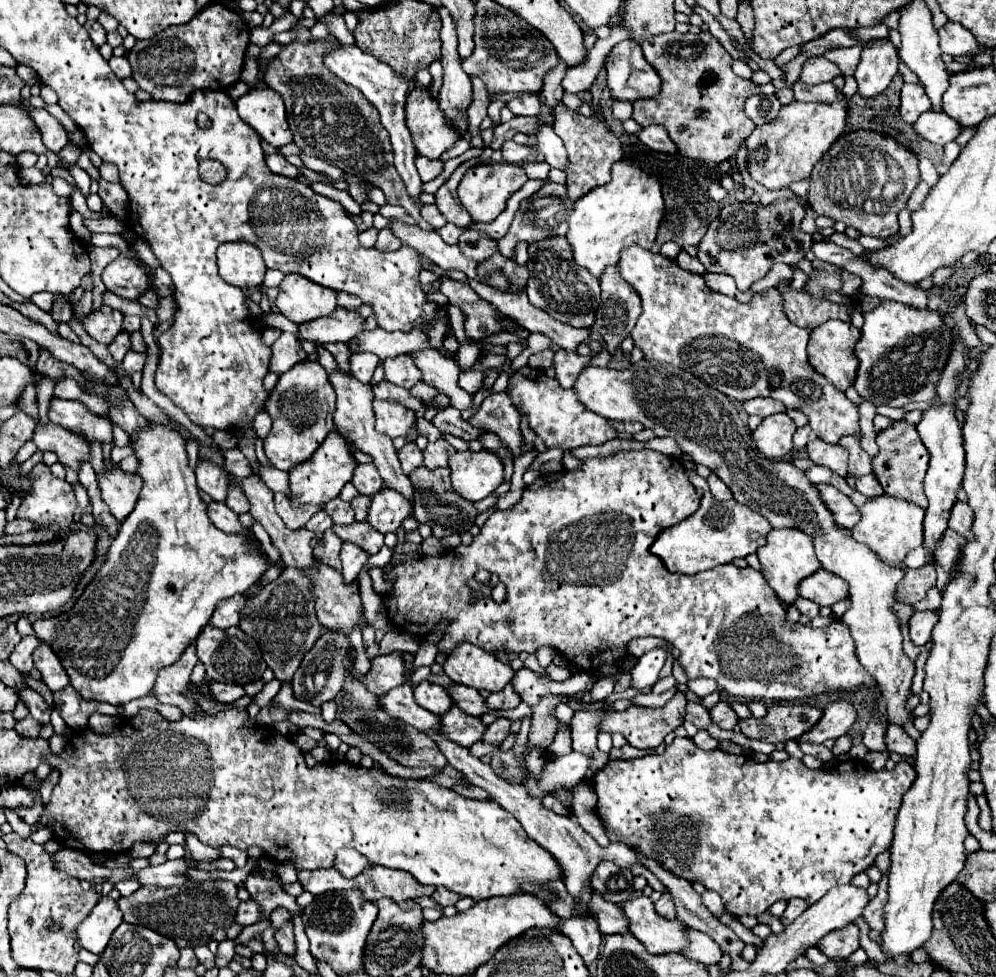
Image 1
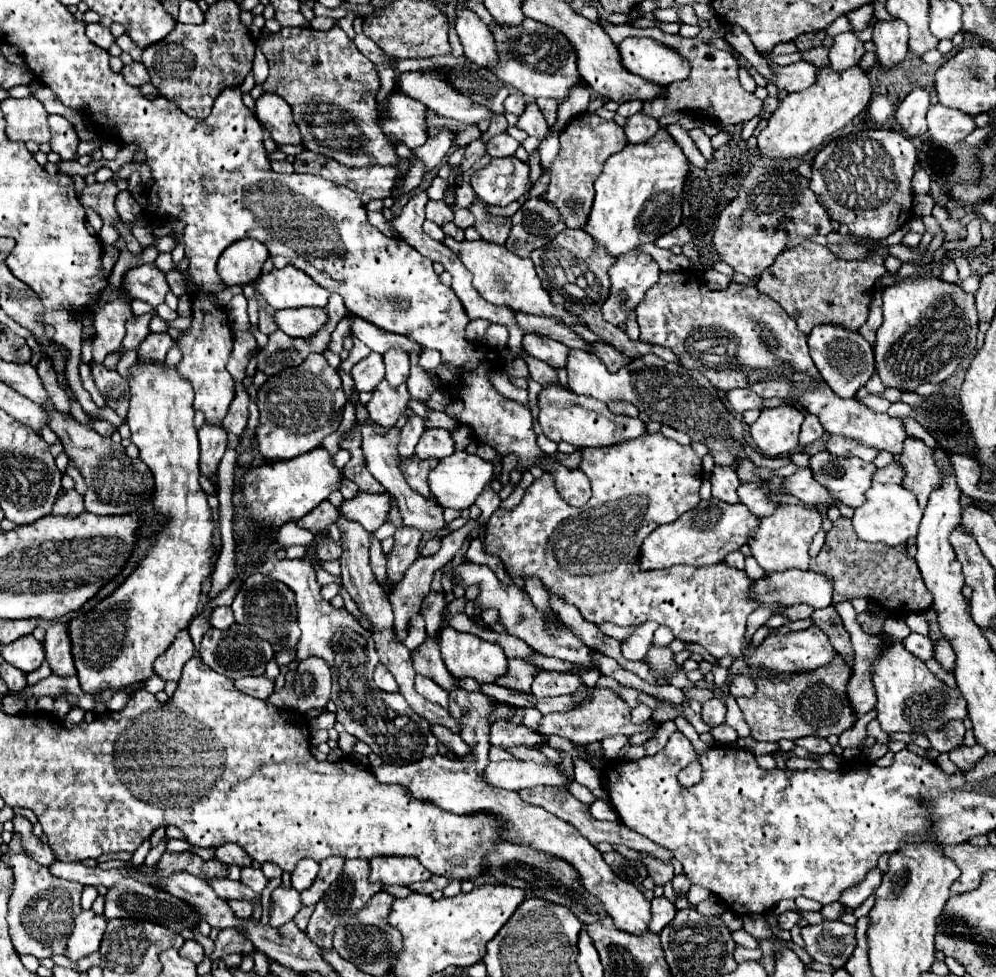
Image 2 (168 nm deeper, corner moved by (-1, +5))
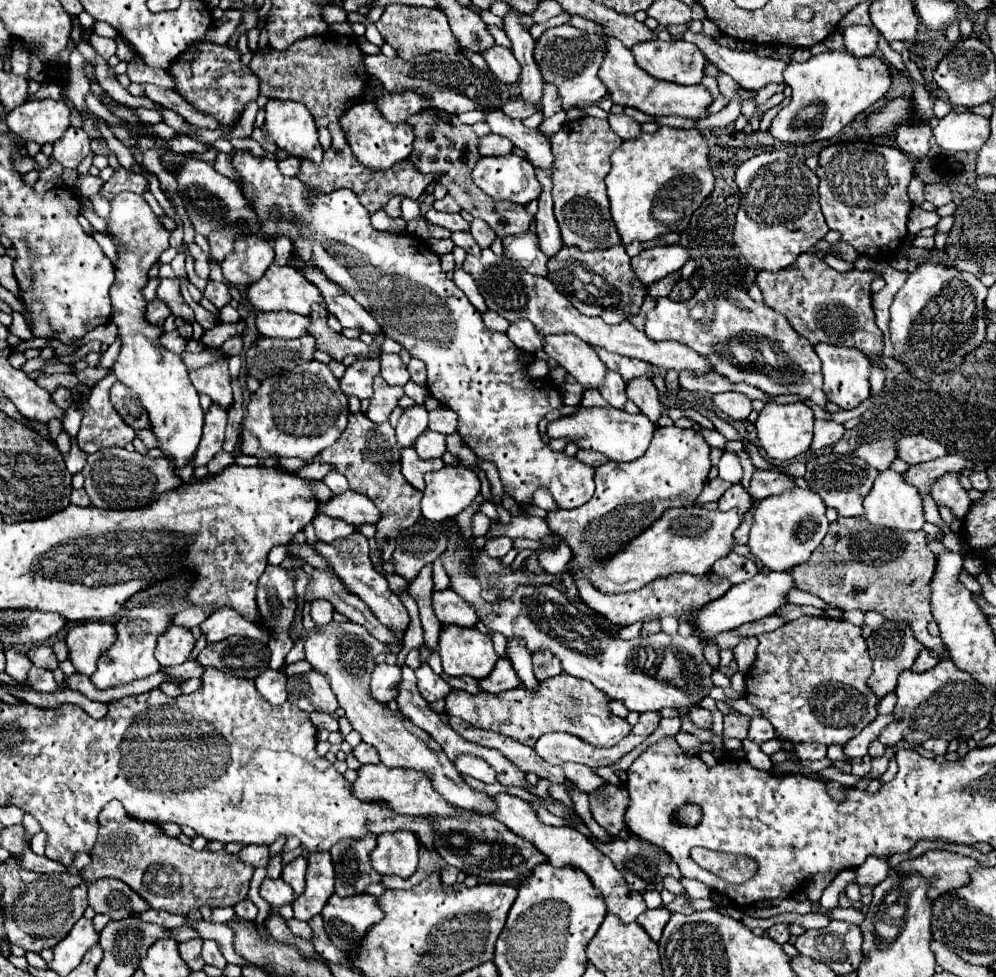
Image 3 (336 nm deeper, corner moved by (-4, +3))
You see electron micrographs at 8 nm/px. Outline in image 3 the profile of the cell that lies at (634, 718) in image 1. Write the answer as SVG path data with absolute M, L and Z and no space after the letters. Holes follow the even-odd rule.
M565 673L545 683L539 683L537 695L529 695L525 687L517 691L505 691L501 695L489 695L489 693L471 695L467 691L451 691L451 695L445 701L447 701L445 711L449 715L461 717L473 727L491 729L495 733L509 735L511 739L529 747L533 747L535 739L539 739L543 733L553 733L553 731L571 733L593 747L613 747L631 731L627 719L607 711L605 703L609 703L609 697L605 697L605 694L589 681Z

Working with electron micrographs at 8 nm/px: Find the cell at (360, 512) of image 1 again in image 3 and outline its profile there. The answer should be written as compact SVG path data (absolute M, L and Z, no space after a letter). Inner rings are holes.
M331 471L331 473L323 479L323 483L325 483L333 493L345 493L345 491L349 489L347 479L345 479L339 471Z

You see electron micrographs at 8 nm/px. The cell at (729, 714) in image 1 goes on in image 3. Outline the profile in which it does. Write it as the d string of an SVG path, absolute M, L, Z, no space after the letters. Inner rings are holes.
M693 707L689 717L701 729L711 729L711 725L713 725L713 713L709 709L705 709L705 707Z

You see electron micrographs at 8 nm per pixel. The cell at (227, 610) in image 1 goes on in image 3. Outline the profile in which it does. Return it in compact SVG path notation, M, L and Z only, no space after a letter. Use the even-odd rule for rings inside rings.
M221 607L217 611L213 611L203 623L201 623L201 631L207 635L209 643L221 641L225 637L231 635L243 635L243 637L253 637L259 639L263 643L269 641L269 633L259 627L257 623L251 623L247 619L243 619L235 609L231 607Z

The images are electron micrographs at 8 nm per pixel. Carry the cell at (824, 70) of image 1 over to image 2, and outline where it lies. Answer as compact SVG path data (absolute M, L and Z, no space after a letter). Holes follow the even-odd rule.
M846 31L834 37L834 45L830 51L830 63L836 71L848 69L848 67L854 67L864 53L866 53L864 43L858 39L858 35L854 31Z

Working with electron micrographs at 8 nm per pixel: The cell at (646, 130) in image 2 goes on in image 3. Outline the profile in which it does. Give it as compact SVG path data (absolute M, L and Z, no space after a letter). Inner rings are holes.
M625 113L621 115L609 115L609 125L611 129L623 139L623 141L629 141L629 139L637 139L643 131L641 131L641 123L637 123L635 119L627 117Z

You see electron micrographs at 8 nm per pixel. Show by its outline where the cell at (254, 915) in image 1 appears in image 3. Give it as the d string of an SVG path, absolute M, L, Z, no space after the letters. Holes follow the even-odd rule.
M243 899L233 909L235 909L235 915L241 917L241 919L255 919L257 917L257 907L255 907L255 903L251 899Z

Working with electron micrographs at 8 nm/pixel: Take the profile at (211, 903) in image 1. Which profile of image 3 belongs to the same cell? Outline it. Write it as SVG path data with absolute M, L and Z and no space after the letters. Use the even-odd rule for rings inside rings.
M101 879L97 883L87 883L89 905L95 913L105 913L111 919L127 919L151 909L147 901L135 893L129 885L119 879Z

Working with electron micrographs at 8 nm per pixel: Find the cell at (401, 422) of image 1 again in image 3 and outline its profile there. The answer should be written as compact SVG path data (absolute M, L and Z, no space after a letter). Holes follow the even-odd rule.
M377 377L373 383L373 389L375 389L375 393L371 397L367 417L373 423L385 423L389 419L391 411L397 407L399 399L403 397L403 387L391 387L381 377Z

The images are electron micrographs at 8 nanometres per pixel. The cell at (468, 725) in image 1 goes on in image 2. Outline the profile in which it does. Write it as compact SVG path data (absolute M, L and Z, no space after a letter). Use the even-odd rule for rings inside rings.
M496 721L490 727L490 743L500 745L500 747L512 747L512 745L524 745L528 749L544 747L548 745L548 737L538 735L524 725L508 723L508 721Z

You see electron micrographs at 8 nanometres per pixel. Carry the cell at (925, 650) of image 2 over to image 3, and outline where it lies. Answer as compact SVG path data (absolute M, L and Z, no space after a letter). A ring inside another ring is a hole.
M923 649L923 651L919 653L919 657L915 659L911 671L917 671L917 673L921 673L921 671L929 671L929 669L933 669L937 663L939 663L939 659L933 657L929 649Z

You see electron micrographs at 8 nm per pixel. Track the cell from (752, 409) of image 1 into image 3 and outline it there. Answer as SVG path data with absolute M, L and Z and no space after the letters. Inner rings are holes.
M727 391L727 393L719 393L713 395L713 403L715 407L719 407L727 417L731 419L747 419L747 415L751 413L751 399L743 393L737 391Z

